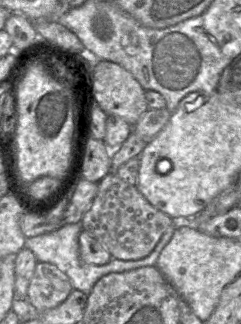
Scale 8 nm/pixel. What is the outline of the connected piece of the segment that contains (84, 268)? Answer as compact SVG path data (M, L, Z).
M80 222L67 224L58 230L26 238L25 247L33 252L38 262L47 262L56 265L59 270L69 277L74 289L80 290L88 296L91 293L95 283L101 277L109 273L121 273L144 266L156 266L158 257L163 248L173 237L176 226L173 224L166 230L154 250L147 257L139 260L119 260L112 258L105 265L87 264L80 258L79 235L82 230L83 229Z

